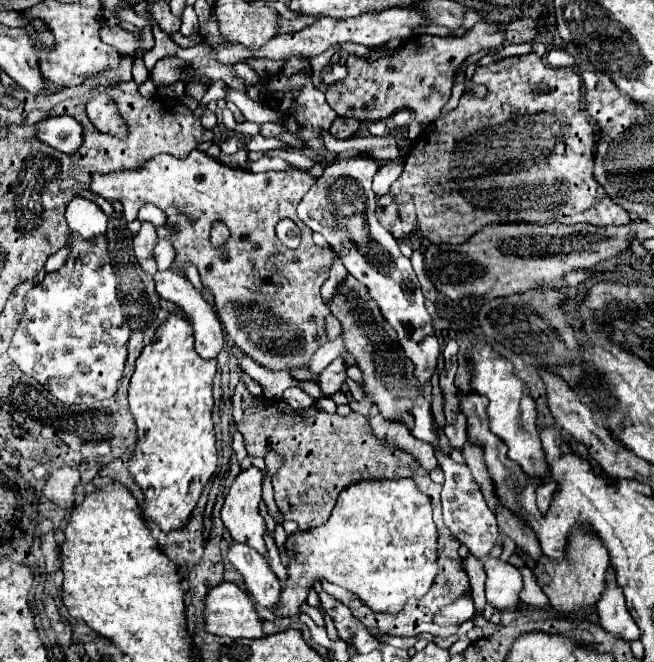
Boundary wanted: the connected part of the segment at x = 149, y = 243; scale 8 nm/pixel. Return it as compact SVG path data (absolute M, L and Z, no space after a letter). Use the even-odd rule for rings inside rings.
M142 222L140 232L134 236L134 254L142 266L144 272L154 274L158 272L156 268L156 260L154 260L154 246L156 246L156 228L150 222Z

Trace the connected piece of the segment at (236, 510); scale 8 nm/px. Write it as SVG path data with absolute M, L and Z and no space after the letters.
M252 466L248 470L242 470L236 476L236 480L234 480L226 500L224 500L224 506L222 506L222 522L228 528L234 542L248 544L250 548L254 548L262 556L268 556L266 542L264 542L266 520L260 514L260 502L262 502L262 472L256 466Z

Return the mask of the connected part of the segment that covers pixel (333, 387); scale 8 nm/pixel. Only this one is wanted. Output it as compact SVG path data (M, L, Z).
M336 358L326 370L322 370L320 374L320 390L326 396L336 394L342 384L346 382L346 370L348 370L348 362L344 358Z

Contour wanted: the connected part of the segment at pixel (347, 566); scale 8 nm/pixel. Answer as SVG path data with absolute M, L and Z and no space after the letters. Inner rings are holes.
M360 480L350 484L346 490L340 492L338 502L328 518L326 524L296 532L288 536L288 580L282 590L282 600L274 610L276 616L296 616L300 614L300 604L306 602L308 590L312 582L328 580L332 584L340 584L342 588L354 592L364 604L368 604L374 612L390 612L396 614L404 608L408 598L424 596L432 580L436 576L436 526L432 522L432 508L430 498L418 492L414 480Z

